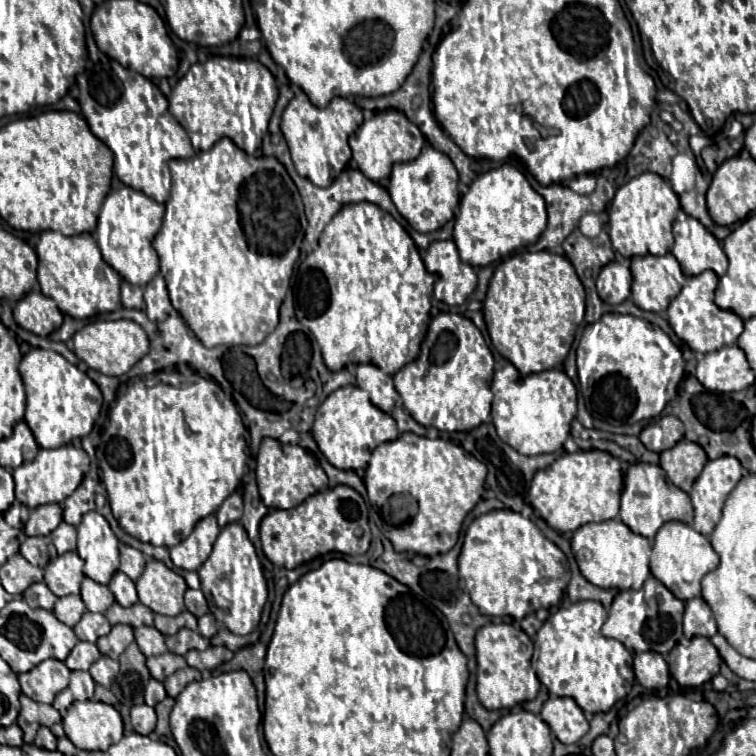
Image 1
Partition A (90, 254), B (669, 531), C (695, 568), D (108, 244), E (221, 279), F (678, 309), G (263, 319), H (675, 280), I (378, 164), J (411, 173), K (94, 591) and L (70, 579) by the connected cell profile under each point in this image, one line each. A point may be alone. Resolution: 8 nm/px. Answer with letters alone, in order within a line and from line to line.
A
B C
D
E G
F
H
I
J
K
L

